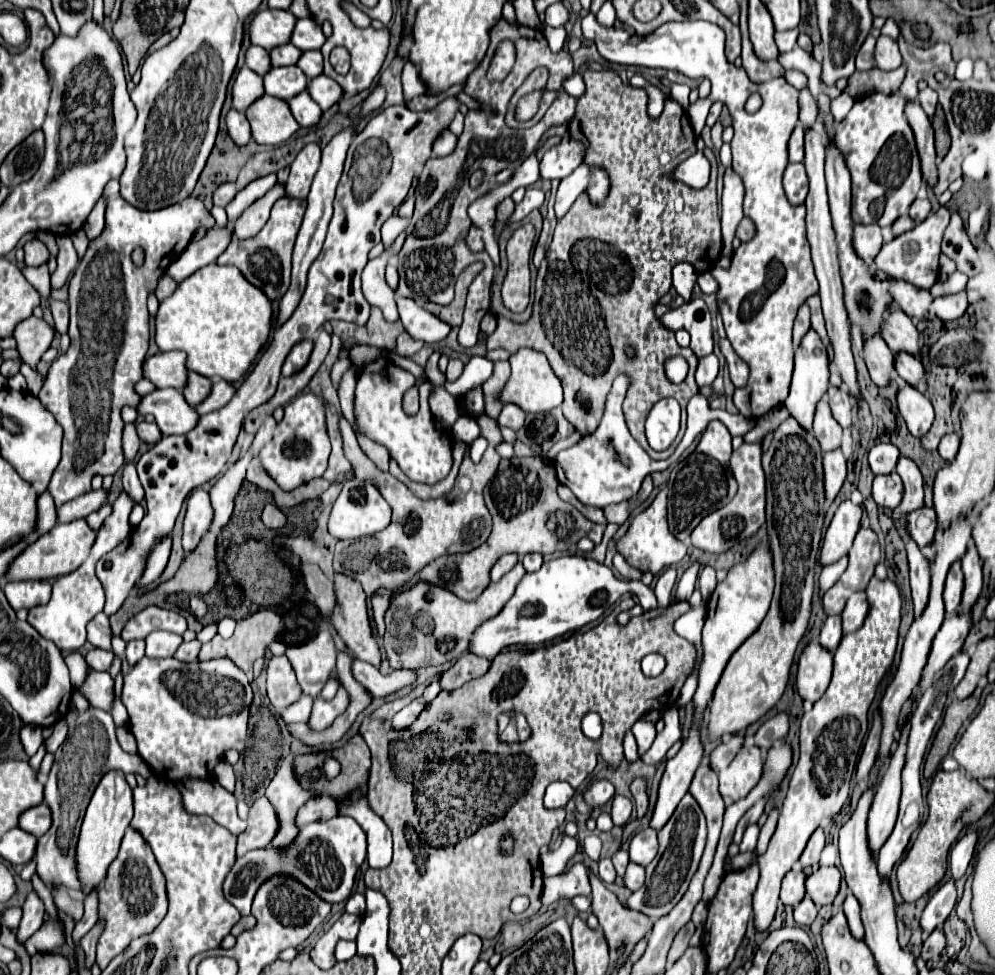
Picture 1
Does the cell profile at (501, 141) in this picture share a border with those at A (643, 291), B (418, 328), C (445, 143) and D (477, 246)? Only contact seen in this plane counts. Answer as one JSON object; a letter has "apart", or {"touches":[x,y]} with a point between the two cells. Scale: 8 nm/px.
{"A":{"touches":[576,107]},"B":{"touches":[410,298]},"C":{"touches":[449,154]},"D":{"touches":[466,243]}}

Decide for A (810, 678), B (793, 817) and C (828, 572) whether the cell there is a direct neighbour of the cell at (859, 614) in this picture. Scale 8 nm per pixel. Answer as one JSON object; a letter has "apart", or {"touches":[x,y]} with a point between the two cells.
{"A":"apart","B":{"touches":[866,615]},"C":"apart"}

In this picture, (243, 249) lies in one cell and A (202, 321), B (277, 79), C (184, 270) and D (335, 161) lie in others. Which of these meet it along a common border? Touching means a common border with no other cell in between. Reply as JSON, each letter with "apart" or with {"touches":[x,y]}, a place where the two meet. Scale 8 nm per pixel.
{"A":{"touches":[246,279]},"B":"apart","C":{"touches":[224,249]},"D":{"touches":[293,250]}}

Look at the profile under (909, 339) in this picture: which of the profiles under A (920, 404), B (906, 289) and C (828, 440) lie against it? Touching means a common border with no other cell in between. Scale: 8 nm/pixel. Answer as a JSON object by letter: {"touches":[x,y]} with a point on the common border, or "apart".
{"A":"apart","B":{"touches":[903,311]},"C":"apart"}

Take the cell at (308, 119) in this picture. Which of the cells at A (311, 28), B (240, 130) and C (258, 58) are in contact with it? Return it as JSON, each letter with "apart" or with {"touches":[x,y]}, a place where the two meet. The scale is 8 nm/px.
{"A":"apart","B":"apart","C":"apart"}

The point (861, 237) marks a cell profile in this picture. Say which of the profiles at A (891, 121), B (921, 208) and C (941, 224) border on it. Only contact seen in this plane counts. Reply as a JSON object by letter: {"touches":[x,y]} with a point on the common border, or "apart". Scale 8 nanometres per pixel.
{"A":{"touches":[869,224]},"B":"apart","C":{"touches":[878,251]}}

